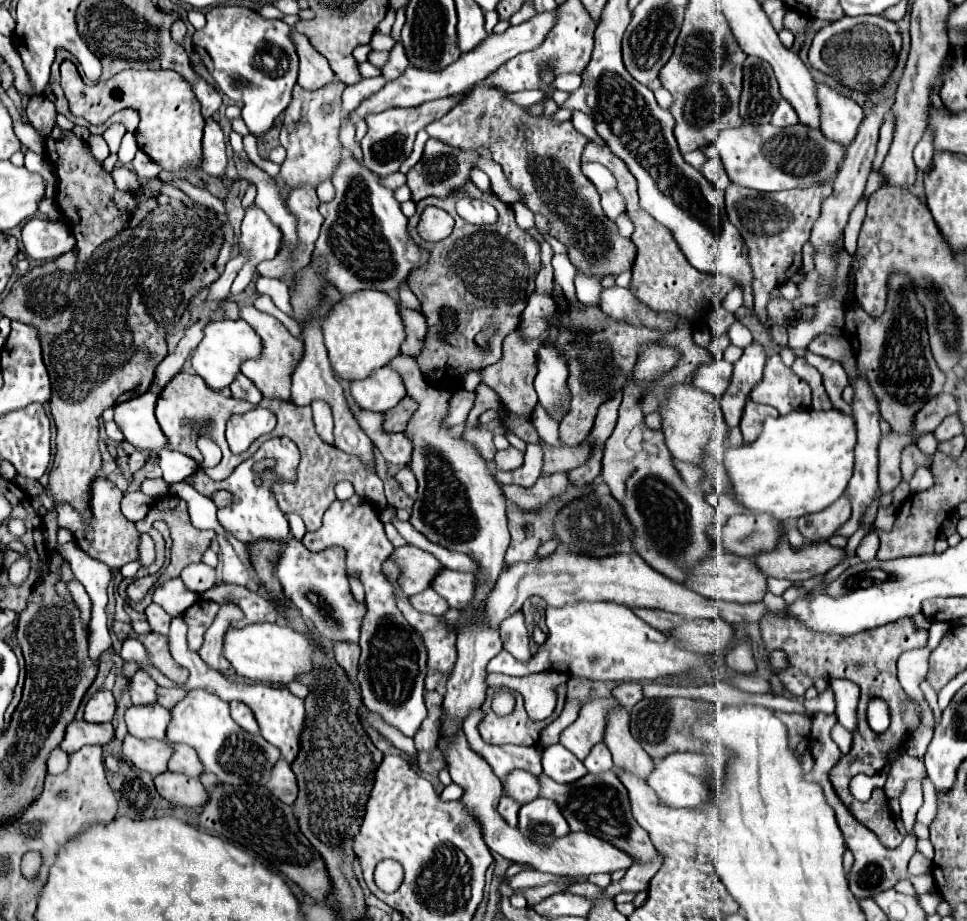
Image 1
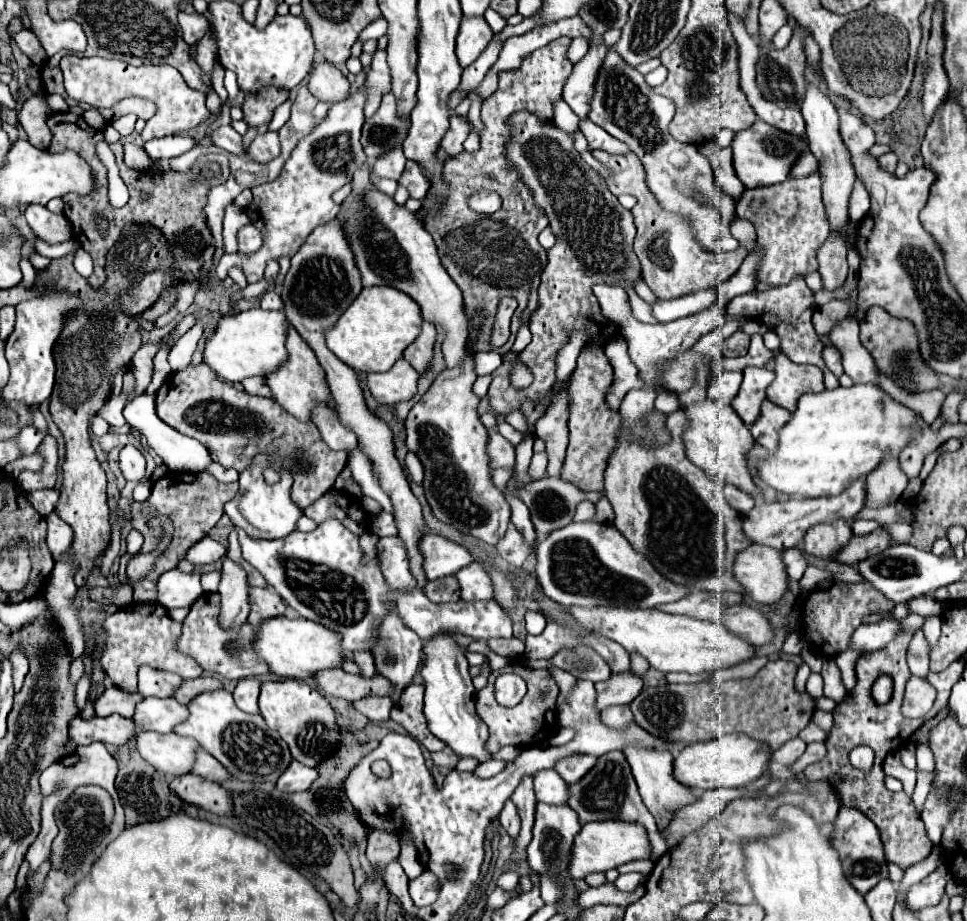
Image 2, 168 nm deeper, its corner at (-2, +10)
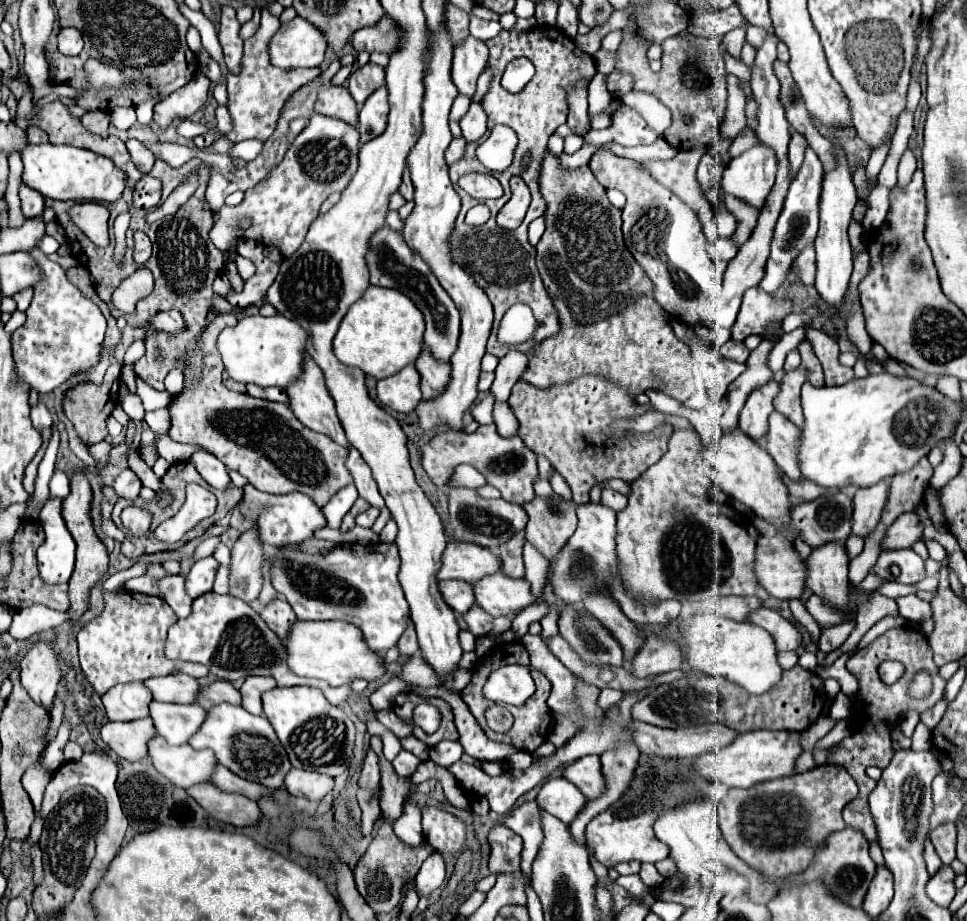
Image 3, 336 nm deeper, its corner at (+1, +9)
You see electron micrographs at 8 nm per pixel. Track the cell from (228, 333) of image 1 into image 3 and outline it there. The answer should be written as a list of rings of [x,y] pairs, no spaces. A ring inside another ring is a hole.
[[[249,315],[239,319],[235,327],[223,329],[217,347],[223,357],[225,369],[229,375],[239,383],[255,383],[261,387],[281,387],[285,389],[293,381],[299,379],[303,373],[303,361],[305,361],[305,343],[307,333],[303,327],[299,327],[295,321],[275,315],[275,317],[263,317],[263,315]]]

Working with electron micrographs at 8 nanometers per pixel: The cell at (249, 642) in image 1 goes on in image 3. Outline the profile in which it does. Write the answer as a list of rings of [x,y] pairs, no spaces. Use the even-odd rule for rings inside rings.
[[[297,621],[283,639],[287,647],[287,663],[295,675],[325,679],[329,685],[349,685],[353,679],[377,681],[385,675],[383,655],[371,653],[363,641],[359,627],[343,621]]]

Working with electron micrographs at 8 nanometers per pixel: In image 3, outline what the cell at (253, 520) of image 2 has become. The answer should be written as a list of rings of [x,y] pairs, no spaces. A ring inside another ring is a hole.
[[[253,485],[243,487],[245,497],[241,501],[241,511],[245,517],[255,519],[259,527],[259,537],[263,543],[283,547],[291,543],[303,543],[305,539],[311,539],[317,529],[323,529],[327,525],[327,519],[323,517],[323,511],[303,493],[287,493],[287,495],[269,495],[263,491],[257,491]]]

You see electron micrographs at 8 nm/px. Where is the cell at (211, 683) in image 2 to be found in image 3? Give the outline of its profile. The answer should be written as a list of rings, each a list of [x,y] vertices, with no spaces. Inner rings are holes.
[[[215,679],[209,685],[205,685],[197,697],[197,703],[205,709],[211,709],[219,703],[231,703],[231,705],[241,705],[241,693],[229,683]]]

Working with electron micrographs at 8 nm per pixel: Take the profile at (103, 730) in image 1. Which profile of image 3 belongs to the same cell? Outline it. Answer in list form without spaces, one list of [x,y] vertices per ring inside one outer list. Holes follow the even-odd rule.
[[[149,717],[129,723],[107,723],[101,729],[103,741],[113,749],[121,759],[139,761],[147,757],[147,741],[155,737],[155,725]]]

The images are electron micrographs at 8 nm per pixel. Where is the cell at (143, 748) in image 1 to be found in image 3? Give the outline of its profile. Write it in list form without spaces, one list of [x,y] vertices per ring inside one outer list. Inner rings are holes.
[[[159,735],[149,741],[149,757],[159,773],[183,789],[199,783],[211,783],[211,773],[215,773],[219,765],[211,749],[197,751],[189,743],[173,747]]]

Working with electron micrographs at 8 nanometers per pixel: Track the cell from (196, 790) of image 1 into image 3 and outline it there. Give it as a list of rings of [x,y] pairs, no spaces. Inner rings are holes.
[[[201,783],[201,785],[187,789],[187,793],[191,793],[191,797],[213,819],[219,819],[223,823],[229,823],[235,827],[249,827],[249,825],[257,825],[263,819],[263,813],[255,801],[251,801],[243,795],[225,793],[225,791],[217,789],[215,785]]]

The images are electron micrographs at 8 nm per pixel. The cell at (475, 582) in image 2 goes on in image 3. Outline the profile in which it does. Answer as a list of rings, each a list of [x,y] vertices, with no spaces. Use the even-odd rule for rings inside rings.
[[[495,573],[473,583],[473,591],[477,603],[493,617],[519,613],[535,603],[531,589],[527,589],[527,581],[511,579],[503,573]]]

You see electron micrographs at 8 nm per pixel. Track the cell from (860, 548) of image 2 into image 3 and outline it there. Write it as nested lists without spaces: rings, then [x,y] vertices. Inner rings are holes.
[[[911,511],[903,513],[887,531],[887,537],[883,541],[883,549],[911,549],[915,541],[921,541],[923,537],[923,523],[921,517]]]

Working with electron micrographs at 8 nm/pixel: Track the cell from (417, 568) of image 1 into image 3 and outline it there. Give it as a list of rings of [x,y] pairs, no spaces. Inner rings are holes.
[[[449,543],[443,553],[443,567],[439,579],[461,579],[475,583],[491,573],[501,571],[499,555],[491,549],[473,543]]]

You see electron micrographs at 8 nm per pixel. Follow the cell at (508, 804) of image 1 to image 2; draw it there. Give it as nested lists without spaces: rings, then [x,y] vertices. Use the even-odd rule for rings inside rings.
[[[506,800],[506,804],[504,804],[504,808],[502,808],[498,820],[500,820],[500,824],[506,828],[506,832],[508,832],[512,838],[518,836],[518,832],[520,832],[520,816],[518,816],[518,810],[514,808],[512,800]]]

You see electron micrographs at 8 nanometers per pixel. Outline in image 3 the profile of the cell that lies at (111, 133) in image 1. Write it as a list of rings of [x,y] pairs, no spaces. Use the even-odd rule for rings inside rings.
[[[115,107],[111,111],[111,123],[119,131],[127,131],[135,121],[137,121],[135,119],[135,109],[131,109],[131,107]]]

